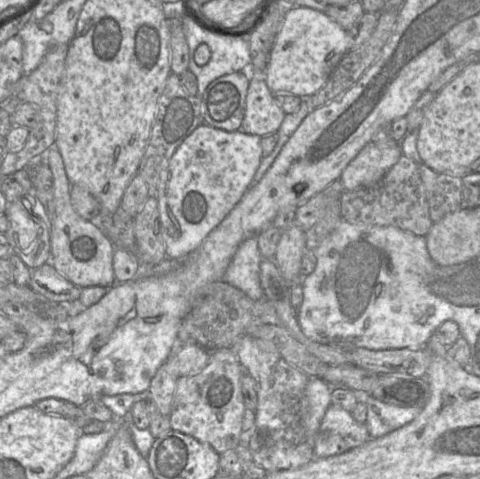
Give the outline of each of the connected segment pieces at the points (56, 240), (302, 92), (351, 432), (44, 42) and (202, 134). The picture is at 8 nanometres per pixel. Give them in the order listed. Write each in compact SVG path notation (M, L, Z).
M55 144L47 149L47 163L52 172L55 203L55 215L50 224L51 264L79 288L110 288L115 283L114 244L96 223L83 219L74 210L70 199L71 184L65 172L62 156Z
M294 6L285 15L270 51L263 78L272 93L284 92L308 98L325 85L349 51L348 33L334 20L315 9Z
M331 404L316 435L314 455L318 458L339 455L370 438L365 423L357 422L351 412Z
M29 21L17 34L23 42L23 72L30 74L42 62L43 54L51 45L49 32L37 22Z
M202 123L184 139L161 171L157 186L157 204L166 257L184 259L201 245L252 185L262 158L261 137L242 130L228 132Z

